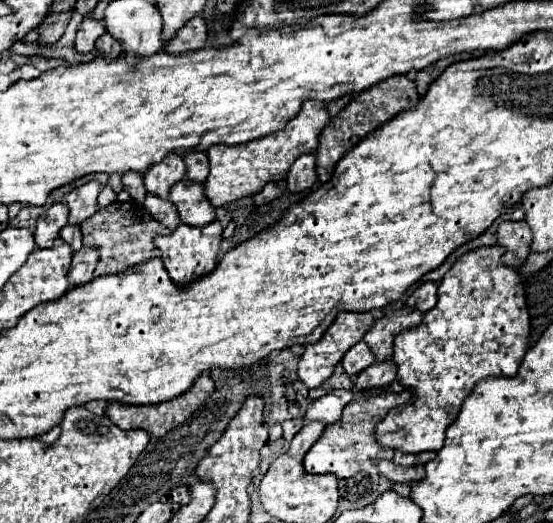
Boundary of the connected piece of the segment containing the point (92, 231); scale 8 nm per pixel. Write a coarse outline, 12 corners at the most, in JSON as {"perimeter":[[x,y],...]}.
{"perimeter":[[113,202],[81,224],[99,250],[95,276],[159,258],[171,234],[139,202]]}

